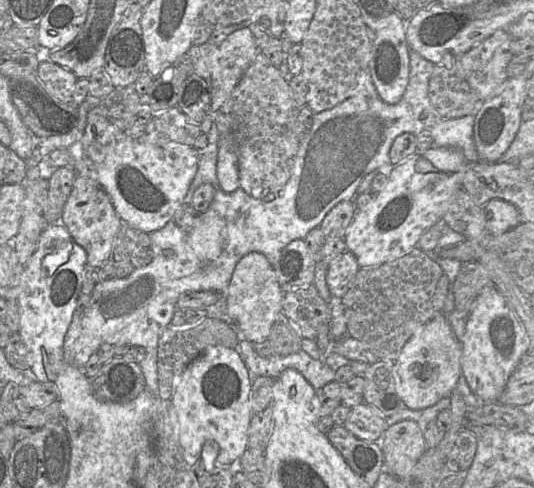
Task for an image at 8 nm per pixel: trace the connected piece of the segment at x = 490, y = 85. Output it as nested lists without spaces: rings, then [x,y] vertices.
[[[498,30],[477,46],[455,57],[458,75],[467,81],[481,101],[488,99],[507,79],[506,69],[514,56],[511,42],[507,30]]]

